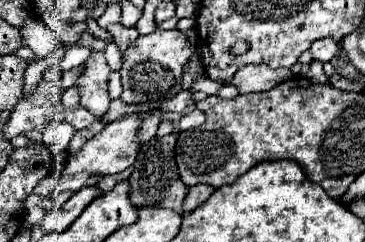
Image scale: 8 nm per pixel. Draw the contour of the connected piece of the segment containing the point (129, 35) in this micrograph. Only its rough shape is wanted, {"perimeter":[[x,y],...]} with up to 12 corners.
{"perimeter":[[120,22],[110,24],[114,36],[120,52],[132,46],[138,38],[136,28],[126,28]]}

